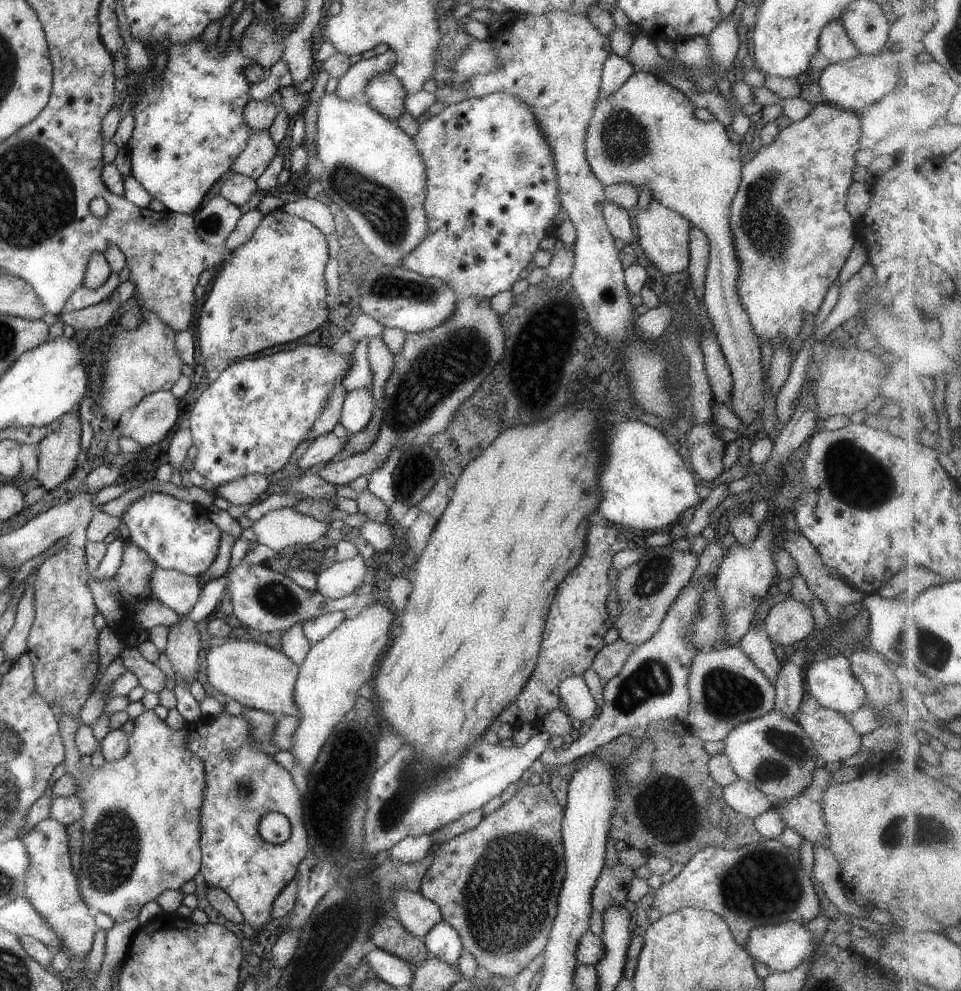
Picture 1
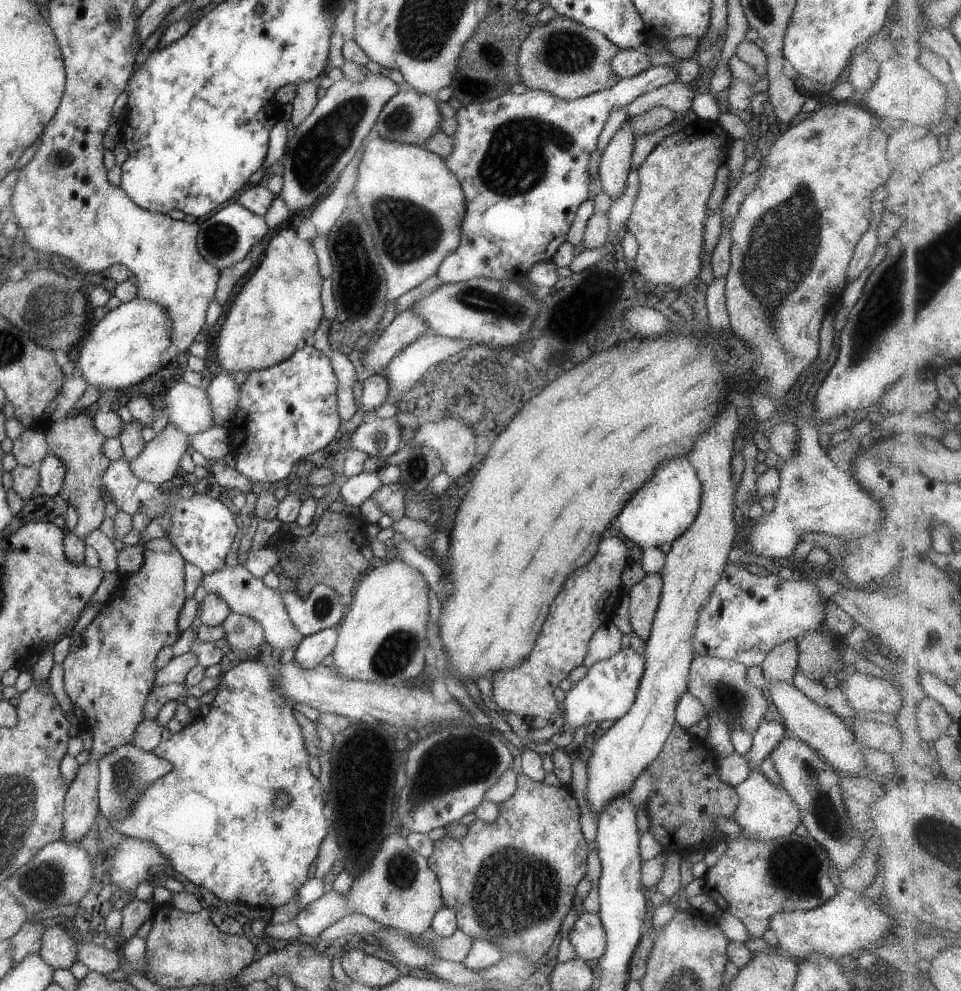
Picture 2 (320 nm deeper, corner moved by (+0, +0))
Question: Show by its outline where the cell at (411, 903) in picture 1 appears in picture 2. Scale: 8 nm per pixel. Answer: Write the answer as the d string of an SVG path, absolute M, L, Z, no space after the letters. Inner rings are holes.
M396 829L383 839L373 860L352 880L346 895L332 890L324 892L301 907L294 922L305 942L317 939L324 928L352 912L417 937L429 930L433 916L443 905L439 889L435 873L428 867L426 859L412 851L406 843L405 833Z

